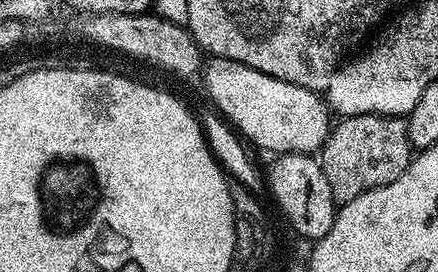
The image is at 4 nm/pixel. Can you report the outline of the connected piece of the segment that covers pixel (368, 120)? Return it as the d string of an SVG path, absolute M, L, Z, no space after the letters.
M347 115L339 118L337 122L331 126L330 135L326 138L326 143L323 145L320 152L320 162L324 169L324 177L327 179L328 185L332 189L334 202L338 205L352 201L356 197L360 197L360 193L368 193L368 189L376 189L380 185L388 185L392 181L396 181L396 177L400 177L400 173L404 173L404 169L408 169L411 158L412 148L410 145L410 138L408 137L405 118L396 115Z

